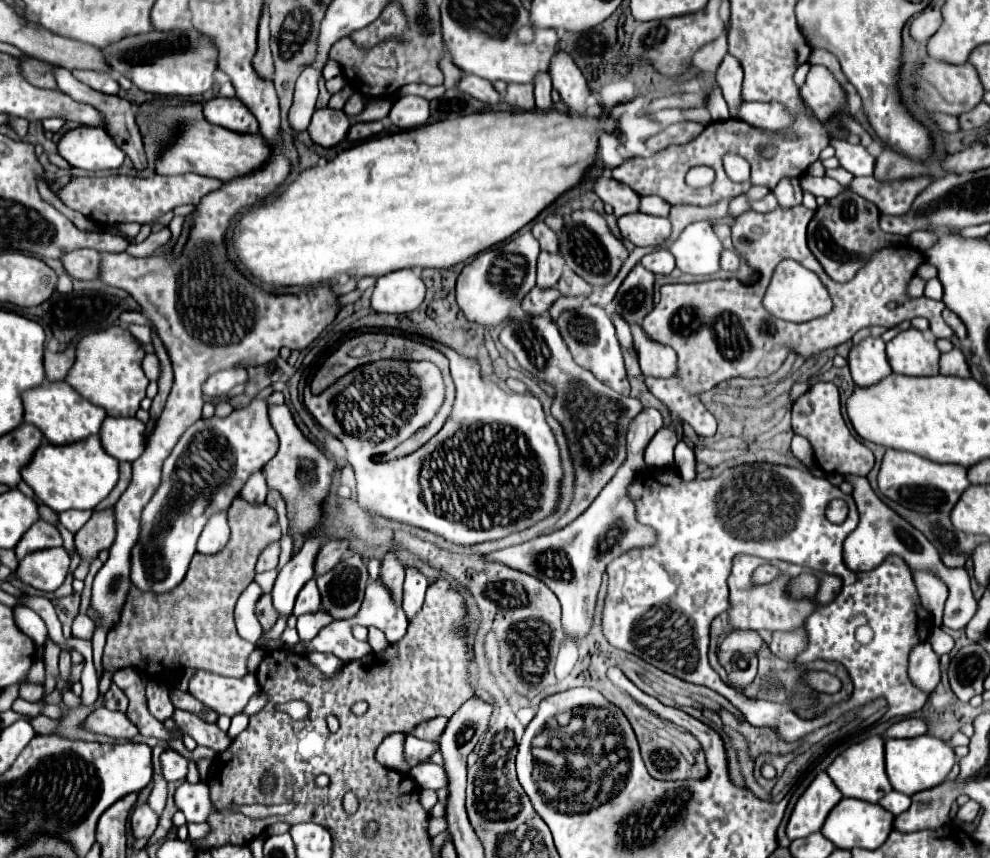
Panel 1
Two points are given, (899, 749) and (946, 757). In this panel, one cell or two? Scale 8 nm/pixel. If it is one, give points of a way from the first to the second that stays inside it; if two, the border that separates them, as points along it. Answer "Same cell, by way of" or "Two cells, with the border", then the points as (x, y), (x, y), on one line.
Same cell, by way of (925, 761)

